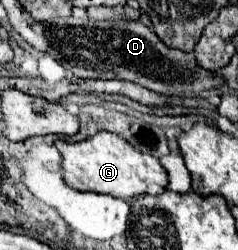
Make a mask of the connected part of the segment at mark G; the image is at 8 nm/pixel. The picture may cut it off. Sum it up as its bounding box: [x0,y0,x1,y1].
[55,132,169,200]

